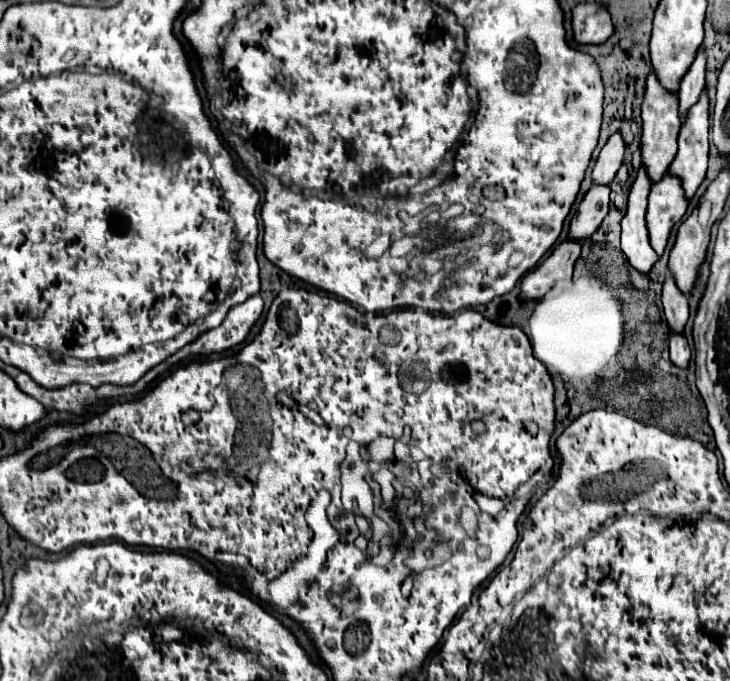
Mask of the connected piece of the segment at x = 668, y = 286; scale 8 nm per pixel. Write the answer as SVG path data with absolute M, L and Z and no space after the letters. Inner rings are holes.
M668 274L664 280L662 304L664 304L664 314L670 330L682 332L688 320L688 296L676 286L676 280L672 274Z

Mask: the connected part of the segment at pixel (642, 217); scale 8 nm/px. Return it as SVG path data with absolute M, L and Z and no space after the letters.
M642 166L630 190L626 216L622 218L622 252L626 254L628 262L644 274L650 272L650 268L658 260L658 254L650 246L650 236L646 226L650 186L652 186L652 180L646 172L646 166Z

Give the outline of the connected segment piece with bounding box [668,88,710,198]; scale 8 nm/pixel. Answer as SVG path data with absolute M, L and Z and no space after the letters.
M704 88L700 100L690 106L680 136L678 154L670 164L670 172L682 178L686 196L692 198L706 176L708 166L708 132L710 132L710 98L708 88Z

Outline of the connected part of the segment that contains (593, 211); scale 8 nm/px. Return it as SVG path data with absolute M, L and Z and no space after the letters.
M594 184L584 200L580 202L578 214L570 222L570 234L568 238L588 238L598 230L602 220L608 214L608 204L610 204L610 186L608 184Z

